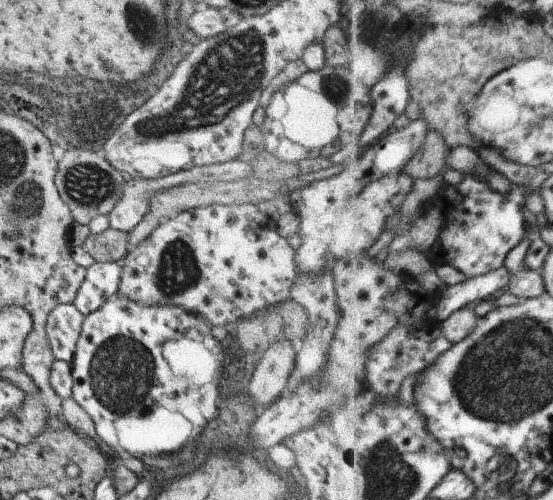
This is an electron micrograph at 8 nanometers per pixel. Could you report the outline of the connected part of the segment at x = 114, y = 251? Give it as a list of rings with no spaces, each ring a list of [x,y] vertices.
[[[108,228],[100,234],[91,232],[82,247],[96,263],[121,264],[128,253],[128,240],[128,233]]]

